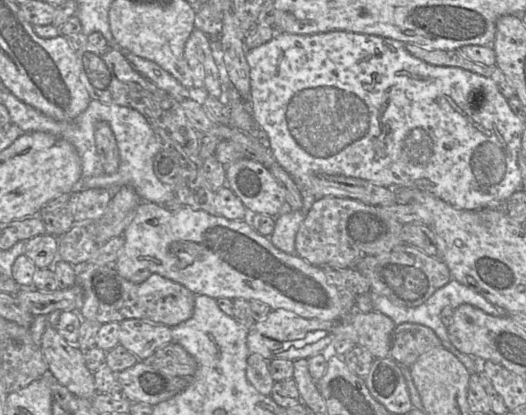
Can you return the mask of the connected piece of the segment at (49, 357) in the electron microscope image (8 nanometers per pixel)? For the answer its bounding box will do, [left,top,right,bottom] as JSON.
[39,325,99,399]

